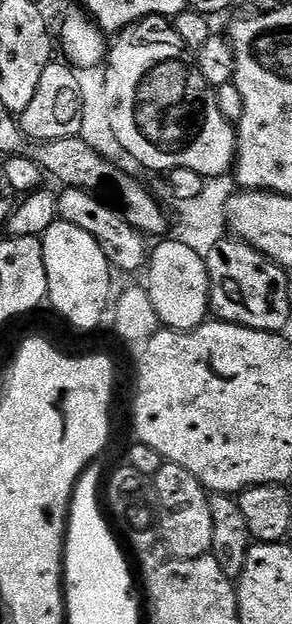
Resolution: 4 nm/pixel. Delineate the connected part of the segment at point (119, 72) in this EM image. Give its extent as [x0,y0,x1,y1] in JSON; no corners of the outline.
[103,27,237,178]

